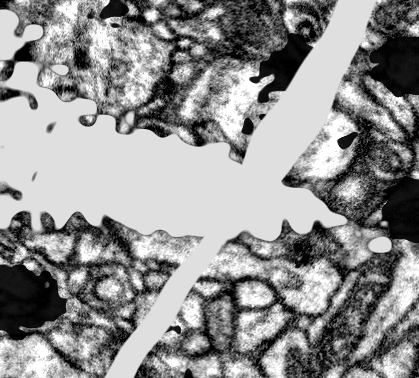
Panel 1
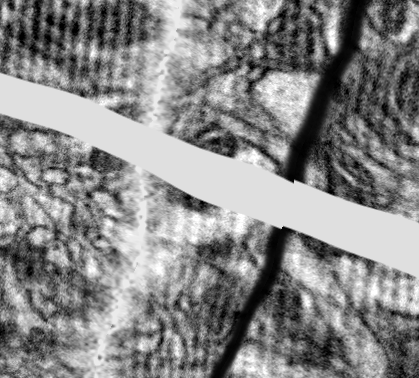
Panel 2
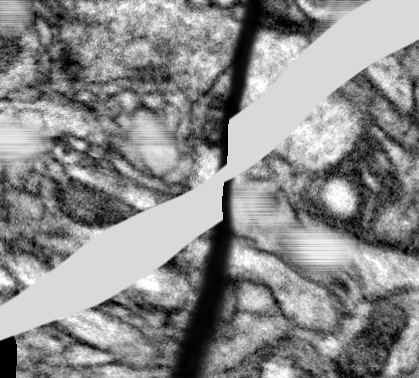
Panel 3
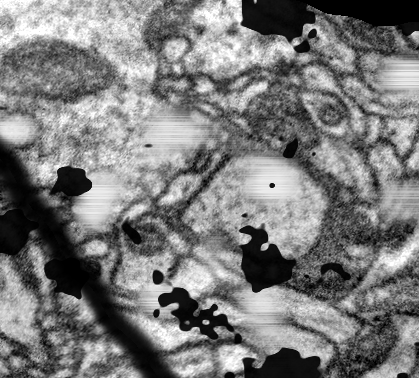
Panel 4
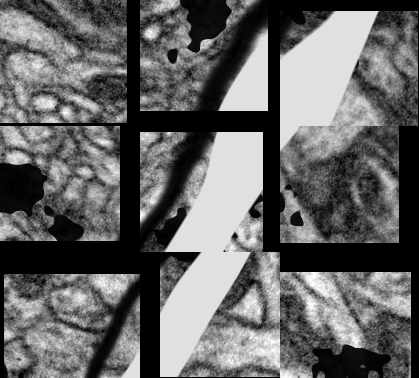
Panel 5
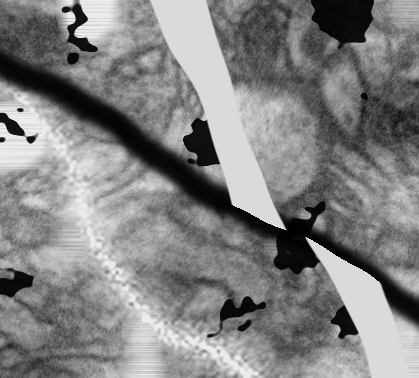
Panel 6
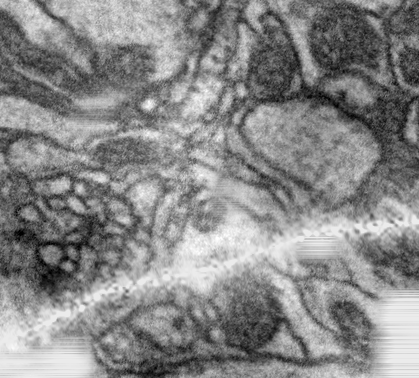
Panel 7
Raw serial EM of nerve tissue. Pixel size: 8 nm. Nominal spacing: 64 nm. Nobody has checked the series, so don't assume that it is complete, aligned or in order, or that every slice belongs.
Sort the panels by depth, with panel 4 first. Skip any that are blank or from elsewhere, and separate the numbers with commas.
4, 1, 3, 6, 2, 5, 7

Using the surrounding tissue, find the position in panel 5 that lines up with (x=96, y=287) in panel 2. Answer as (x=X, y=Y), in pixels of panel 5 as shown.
(x=74, y=207)

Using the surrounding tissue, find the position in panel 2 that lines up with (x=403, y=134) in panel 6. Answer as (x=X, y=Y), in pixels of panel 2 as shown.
(x=406, y=100)

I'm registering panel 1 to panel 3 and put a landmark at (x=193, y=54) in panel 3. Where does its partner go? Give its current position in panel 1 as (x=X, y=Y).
(x=128, y=69)

